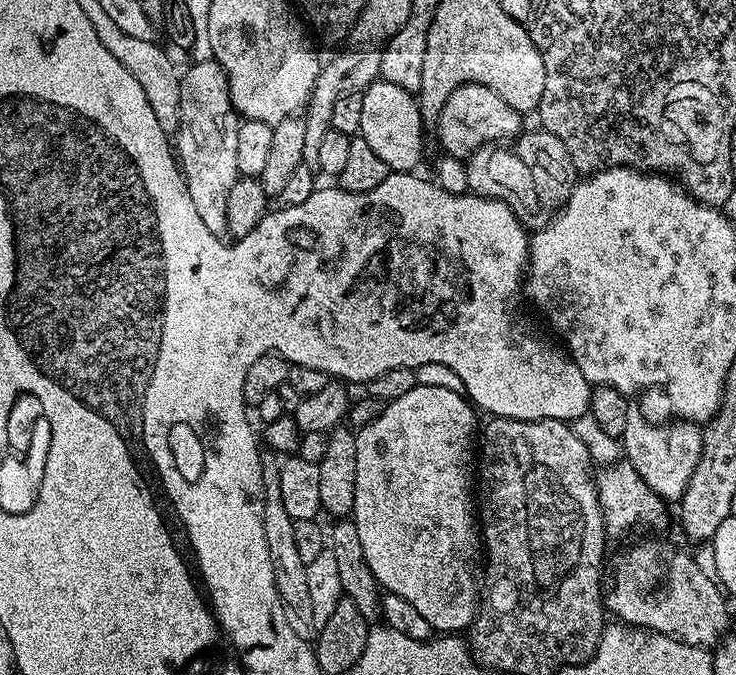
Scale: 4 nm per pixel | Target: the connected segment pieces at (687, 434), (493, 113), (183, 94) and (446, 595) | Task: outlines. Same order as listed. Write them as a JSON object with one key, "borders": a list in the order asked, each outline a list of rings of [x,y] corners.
{"borders":[[[[630,410],[626,414],[626,430],[622,437],[622,456],[627,463],[638,470],[642,482],[665,502],[678,502],[690,486],[690,474],[698,466],[702,454],[704,434],[696,422],[675,422],[676,424],[655,424],[642,413]]],[[[463,84],[454,90],[454,94],[450,94],[450,98],[446,98],[446,106],[442,106],[436,116],[434,127],[444,147],[443,151],[449,156],[467,161],[477,148],[515,141],[525,131],[524,120],[522,113],[514,110],[514,106],[509,106],[507,102],[502,102],[494,90],[481,84]]],[[[215,60],[195,61],[188,69],[183,69],[180,78],[180,122],[174,133],[174,155],[184,175],[186,186],[190,190],[190,199],[194,201],[194,210],[202,218],[210,234],[223,237],[228,230],[226,218],[226,198],[234,182],[240,179],[238,170],[238,130],[242,120],[228,93],[228,79]]],[[[417,384],[397,400],[387,401],[381,416],[356,432],[358,442],[358,482],[354,490],[354,510],[351,519],[358,526],[358,538],[362,541],[362,550],[366,553],[366,562],[374,574],[376,583],[384,592],[398,594],[398,598],[406,598],[422,613],[422,618],[430,622],[430,626],[440,634],[460,634],[472,627],[478,611],[478,576],[476,571],[482,568],[482,528],[478,523],[478,508],[472,504],[474,496],[474,453],[478,448],[478,424],[473,405],[461,393],[441,386],[426,386]]]]}

